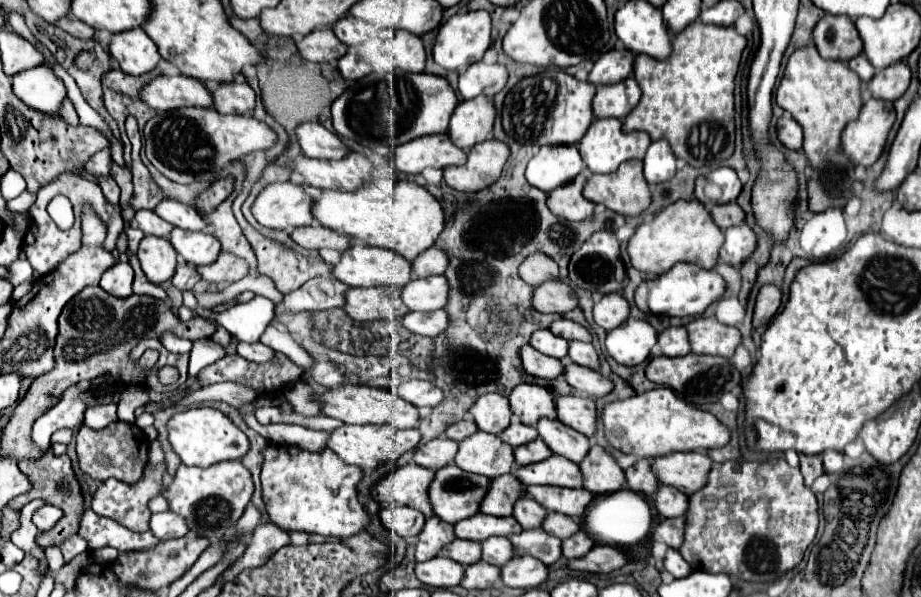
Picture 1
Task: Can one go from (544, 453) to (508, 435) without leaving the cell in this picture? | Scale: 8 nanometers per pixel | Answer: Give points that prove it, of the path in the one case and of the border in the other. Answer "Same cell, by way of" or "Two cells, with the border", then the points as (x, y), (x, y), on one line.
Two cells, with the border (514, 449), (518, 448), (519, 446), (524, 446), (525, 444), (530, 444), (539, 437)

